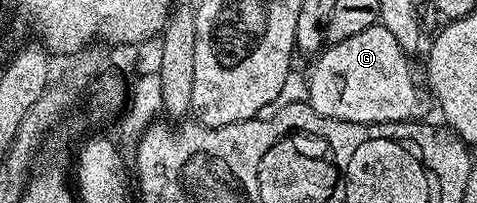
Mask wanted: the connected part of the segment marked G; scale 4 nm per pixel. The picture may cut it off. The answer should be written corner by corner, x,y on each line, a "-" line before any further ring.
379,25
362,29
362,33
346,37
346,41
333,43
321,50
313,62
317,63
313,65
308,79
308,103
319,115
351,123
406,123
423,120
428,103
430,107
430,99
425,88
416,84
416,75
408,59
409,56
398,45
398,41
394,41
394,33
390,33
390,29

